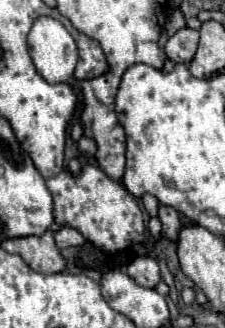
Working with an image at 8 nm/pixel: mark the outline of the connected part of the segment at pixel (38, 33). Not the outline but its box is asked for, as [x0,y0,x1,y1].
[29,17,77,83]

